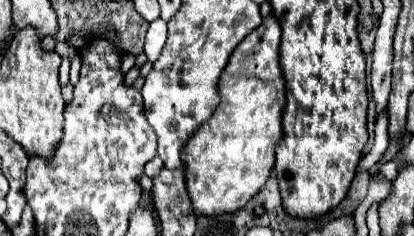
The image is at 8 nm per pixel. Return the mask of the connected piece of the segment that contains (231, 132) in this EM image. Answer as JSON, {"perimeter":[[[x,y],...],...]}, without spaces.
{"perimeter":[[[274,16],[264,18],[258,30],[250,32],[232,52],[224,72],[218,80],[220,104],[186,142],[182,148],[186,188],[190,192],[192,210],[196,216],[214,216],[214,214],[234,214],[252,200],[270,178],[274,168],[274,148],[282,138],[282,110],[286,104],[284,96],[284,78],[278,62],[280,48],[280,24]]]}

